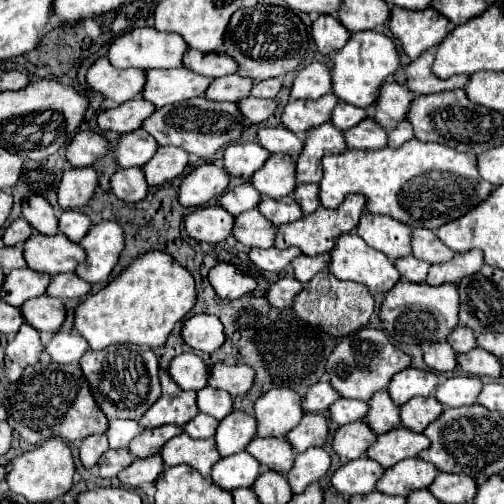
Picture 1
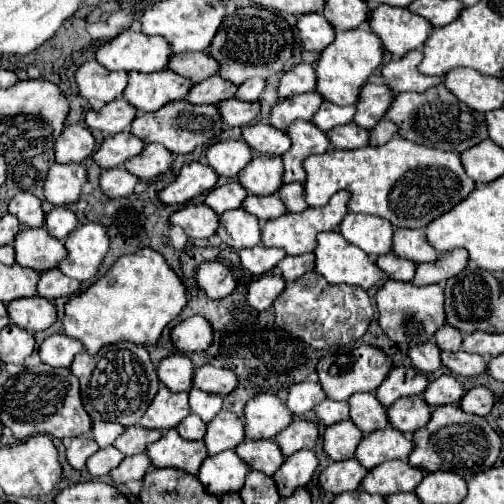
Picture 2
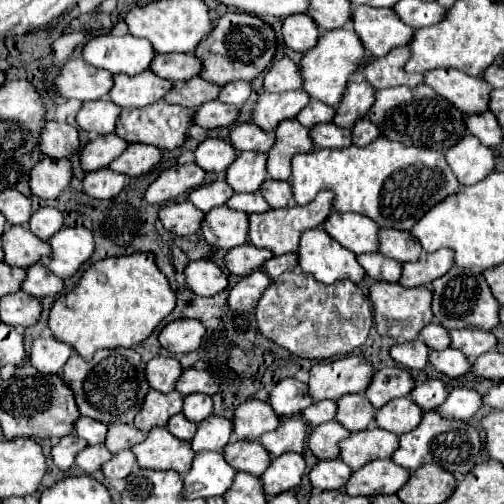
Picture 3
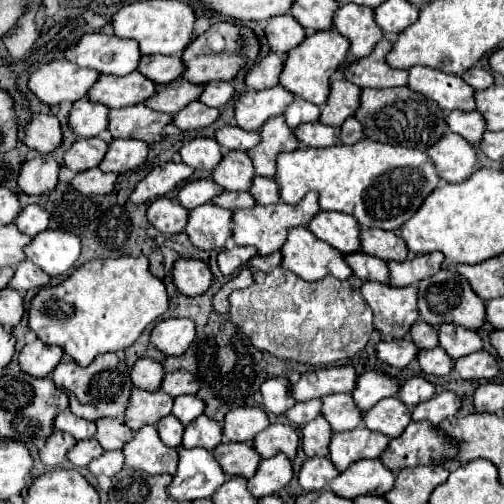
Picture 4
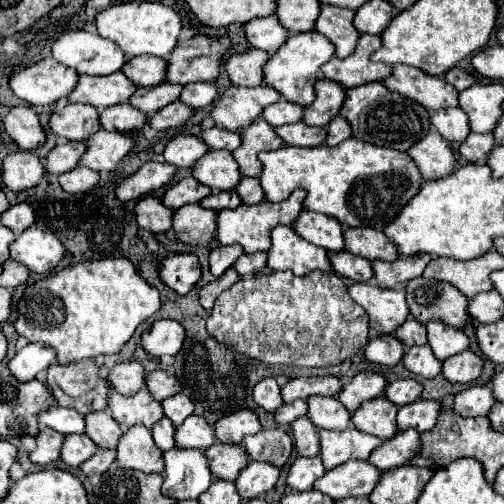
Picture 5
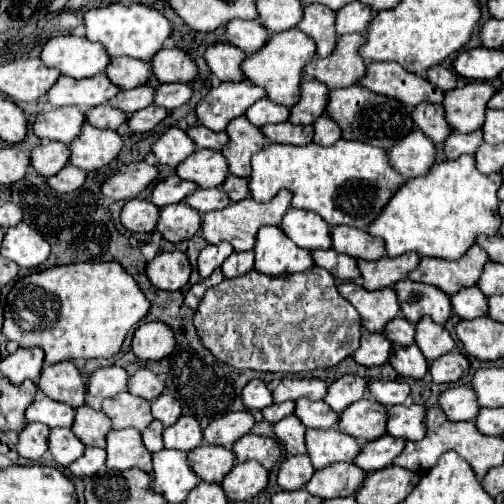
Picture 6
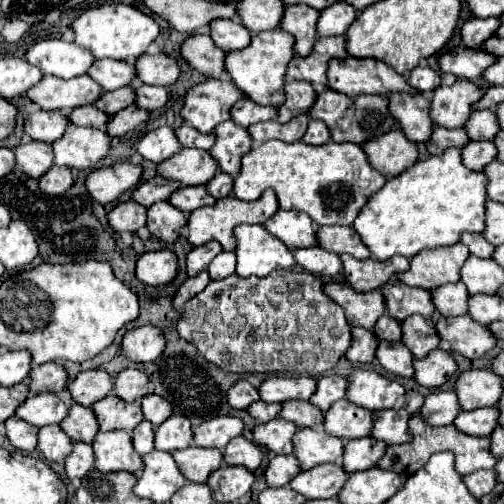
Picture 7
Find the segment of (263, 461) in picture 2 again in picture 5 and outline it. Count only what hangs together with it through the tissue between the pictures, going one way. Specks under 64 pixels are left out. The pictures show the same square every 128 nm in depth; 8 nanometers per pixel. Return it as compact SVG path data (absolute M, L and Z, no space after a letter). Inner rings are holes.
M216 442L204 454L208 456L212 474L220 480L236 480L240 470L244 470L250 462L242 444Z

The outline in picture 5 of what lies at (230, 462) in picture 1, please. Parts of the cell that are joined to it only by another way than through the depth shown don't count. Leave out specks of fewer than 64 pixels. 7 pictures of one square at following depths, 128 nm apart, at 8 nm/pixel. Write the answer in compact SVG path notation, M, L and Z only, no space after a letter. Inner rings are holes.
M172 448L164 452L164 462L166 470L162 492L176 500L198 498L214 480L204 450Z

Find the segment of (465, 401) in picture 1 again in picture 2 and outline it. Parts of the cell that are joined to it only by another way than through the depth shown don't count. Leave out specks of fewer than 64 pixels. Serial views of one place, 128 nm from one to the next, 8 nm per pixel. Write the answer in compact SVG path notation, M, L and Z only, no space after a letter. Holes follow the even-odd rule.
M442 374L440 378L436 378L428 384L428 388L422 396L430 406L444 406L444 404L460 402L464 392L466 392L466 388L462 382L458 382L450 374Z

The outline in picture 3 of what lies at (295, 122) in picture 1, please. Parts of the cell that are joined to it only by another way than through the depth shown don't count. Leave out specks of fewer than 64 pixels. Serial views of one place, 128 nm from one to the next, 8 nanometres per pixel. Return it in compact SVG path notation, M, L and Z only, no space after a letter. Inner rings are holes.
M290 90L282 94L264 92L254 110L254 122L272 132L282 120L296 118L298 112L308 104L310 96L304 90Z

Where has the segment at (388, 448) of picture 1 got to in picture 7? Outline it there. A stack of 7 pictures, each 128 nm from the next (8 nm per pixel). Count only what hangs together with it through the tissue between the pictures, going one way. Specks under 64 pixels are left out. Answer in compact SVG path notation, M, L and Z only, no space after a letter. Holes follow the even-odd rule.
M298 428L294 434L294 456L304 470L318 464L342 460L344 440L324 432L322 428Z

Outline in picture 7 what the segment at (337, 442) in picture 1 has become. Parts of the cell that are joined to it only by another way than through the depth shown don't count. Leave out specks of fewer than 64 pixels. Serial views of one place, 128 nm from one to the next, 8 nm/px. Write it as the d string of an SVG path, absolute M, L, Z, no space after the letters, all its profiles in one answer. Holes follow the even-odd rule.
M276 418L266 424L258 424L254 428L254 442L268 448L274 454L292 454L292 436L296 432L296 424Z

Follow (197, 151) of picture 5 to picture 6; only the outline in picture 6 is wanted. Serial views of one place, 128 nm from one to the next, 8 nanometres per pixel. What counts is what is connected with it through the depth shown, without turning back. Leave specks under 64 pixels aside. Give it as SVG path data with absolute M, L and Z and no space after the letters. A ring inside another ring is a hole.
M168 128L166 134L162 134L158 142L152 146L152 152L158 158L158 162L168 166L178 166L194 150L196 150L196 144L192 144L192 140L182 128Z

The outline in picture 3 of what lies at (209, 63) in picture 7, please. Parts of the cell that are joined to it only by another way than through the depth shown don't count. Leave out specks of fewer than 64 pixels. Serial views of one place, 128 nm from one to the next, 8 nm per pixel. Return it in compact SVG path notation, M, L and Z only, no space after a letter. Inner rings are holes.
M290 58L278 60L270 70L264 72L264 88L268 92L284 92L284 90L300 90L302 76L300 66Z

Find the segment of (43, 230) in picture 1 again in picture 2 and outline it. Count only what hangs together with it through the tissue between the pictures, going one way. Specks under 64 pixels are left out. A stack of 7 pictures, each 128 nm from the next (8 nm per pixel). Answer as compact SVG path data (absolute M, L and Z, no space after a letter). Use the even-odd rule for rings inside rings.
M30 192L16 194L8 206L8 212L12 216L16 216L22 222L22 226L28 226L28 228L42 228L44 226L46 214L42 210L42 200Z

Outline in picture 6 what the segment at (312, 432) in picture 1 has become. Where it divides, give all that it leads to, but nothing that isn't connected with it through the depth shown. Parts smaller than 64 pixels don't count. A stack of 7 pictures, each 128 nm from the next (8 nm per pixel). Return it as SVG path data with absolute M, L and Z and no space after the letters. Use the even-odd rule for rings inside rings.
M246 434L234 444L234 454L238 462L256 460L266 470L270 470L274 464L282 458L282 444L276 438L270 436L258 436L258 434Z

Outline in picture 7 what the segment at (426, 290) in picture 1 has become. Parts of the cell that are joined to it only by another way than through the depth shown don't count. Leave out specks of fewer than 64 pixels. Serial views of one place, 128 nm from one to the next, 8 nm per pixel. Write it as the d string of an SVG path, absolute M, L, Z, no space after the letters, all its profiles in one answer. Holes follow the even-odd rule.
M330 282L324 286L324 292L344 308L350 326L362 326L366 330L372 330L376 320L386 312L384 296L378 290L356 292L348 284Z

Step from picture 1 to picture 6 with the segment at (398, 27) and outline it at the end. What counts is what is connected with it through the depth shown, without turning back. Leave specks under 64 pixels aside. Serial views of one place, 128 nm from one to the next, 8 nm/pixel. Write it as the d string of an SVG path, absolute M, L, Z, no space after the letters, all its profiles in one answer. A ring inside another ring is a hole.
M310 4L304 10L304 18L298 24L298 28L308 34L310 38L316 40L318 46L318 56L330 56L336 50L336 32L334 32L334 22L336 22L336 10L324 8L320 4Z

